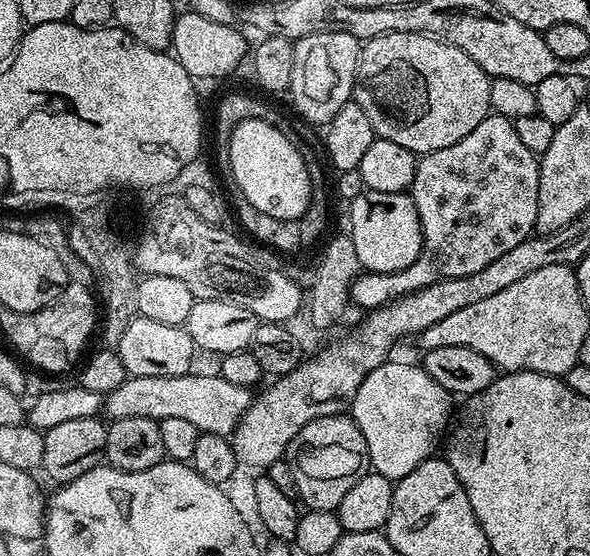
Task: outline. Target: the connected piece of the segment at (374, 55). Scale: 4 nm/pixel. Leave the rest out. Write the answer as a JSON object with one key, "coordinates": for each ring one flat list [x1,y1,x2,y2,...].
{"coordinates":[[389,32,360,45,353,101,365,108,365,116,369,116,369,124,373,124,378,137,393,140,393,144,401,144,401,148,409,148,416,156,422,156,437,152,437,148,457,144,457,140,469,136,469,132,492,113,489,100,491,79,473,56,465,56,465,52,453,44,427,34]]}

